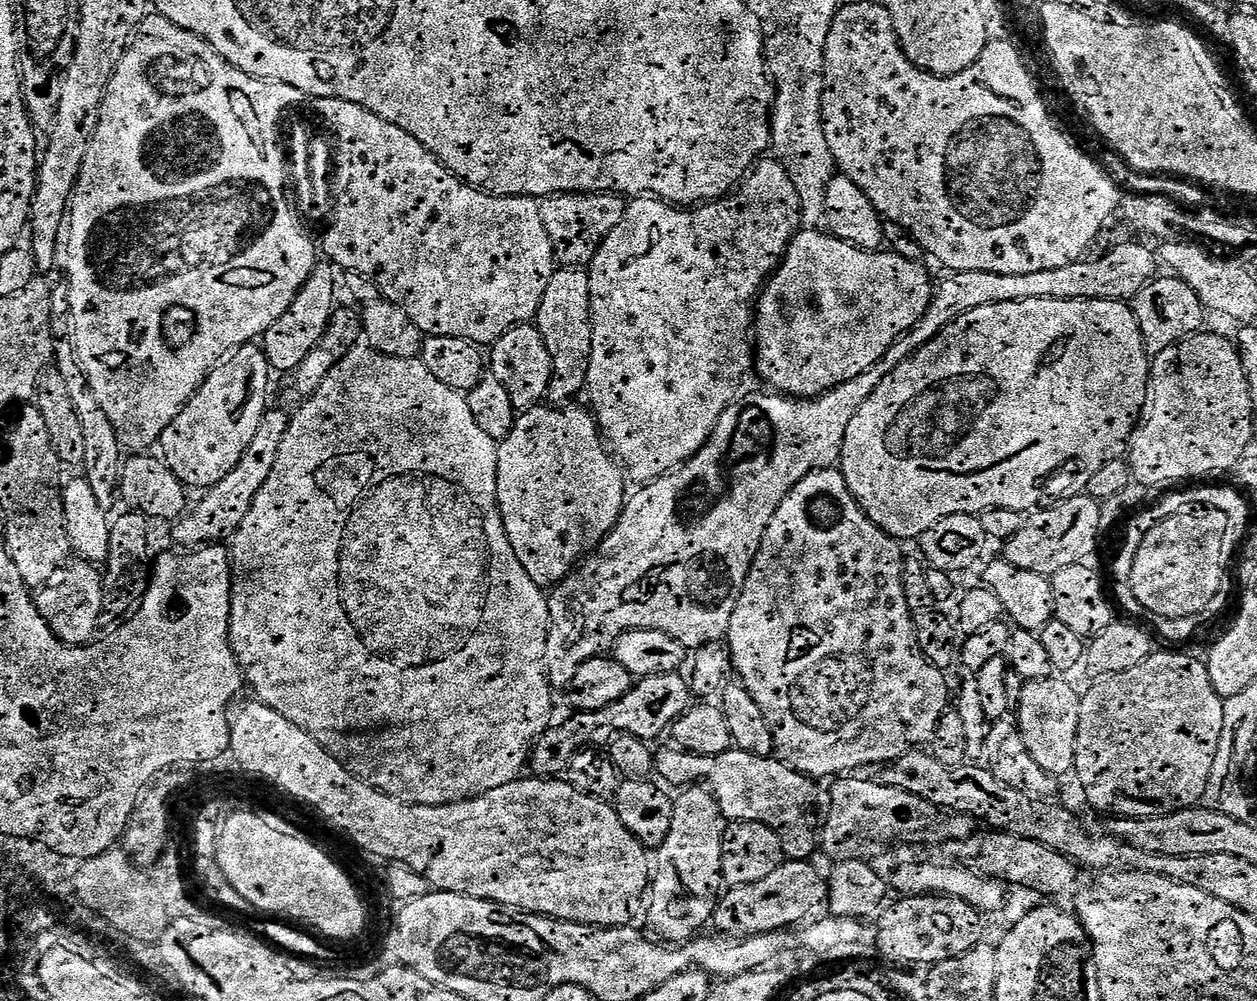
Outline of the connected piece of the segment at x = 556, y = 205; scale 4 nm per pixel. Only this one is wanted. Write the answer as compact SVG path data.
M555 192L540 200L542 222L550 234L557 261L566 268L584 268L592 263L602 242L622 222L626 200L615 192Z

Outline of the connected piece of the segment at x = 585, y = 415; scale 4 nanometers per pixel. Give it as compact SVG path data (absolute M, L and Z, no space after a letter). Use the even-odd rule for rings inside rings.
M540 406L529 407L532 408L529 412L521 411L508 437L499 441L496 501L510 546L514 546L514 554L518 554L518 562L522 562L526 574L534 578L536 585L548 590L563 582L608 537L612 526L618 522L626 503L626 472L606 447L600 425L587 407L536 407ZM604 512L612 512L608 520ZM591 516L596 519L596 524L588 520Z

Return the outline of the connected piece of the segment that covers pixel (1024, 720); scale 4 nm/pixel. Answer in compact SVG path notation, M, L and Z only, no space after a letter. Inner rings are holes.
M1047 678L1047 679L1039 679L1039 680L1030 680L1027 681L1023 686L1024 689L1020 692L1020 700L1024 704L1038 704L1039 710L1022 710L1018 714L1018 718L1016 717L1017 727L1020 729L1020 733L1022 734L1022 742L1026 746L1026 750L1030 754L1030 758L1034 758L1034 762L1038 762L1038 766L1042 766L1042 770L1046 770L1052 776L1057 778L1063 778L1064 775L1071 773L1073 769L1076 767L1076 743L1078 742L1078 718L1081 716L1081 693L1079 691L1075 692L1074 689L1071 688L1070 685L1067 684L1067 679L1064 678L1056 678L1060 680L1054 680L1055 678Z

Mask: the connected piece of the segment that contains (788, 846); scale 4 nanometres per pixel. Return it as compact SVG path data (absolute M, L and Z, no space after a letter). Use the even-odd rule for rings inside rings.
M675 746L667 747L661 752L657 751L654 756L655 775L660 775L659 779L665 785L704 785L718 802L725 821L765 824L774 830L774 834L778 834L788 860L813 859L812 855L818 852L818 832L812 829L812 795L816 788L808 776L796 772L777 758L735 750L717 756L700 756Z

